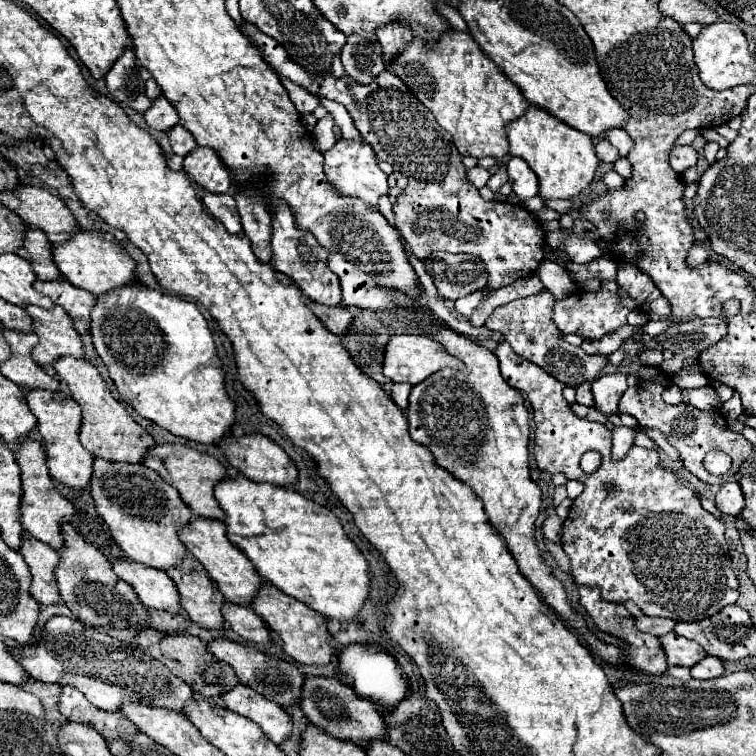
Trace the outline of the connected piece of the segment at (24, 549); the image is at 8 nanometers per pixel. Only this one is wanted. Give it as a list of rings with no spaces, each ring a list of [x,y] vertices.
[[[23,531],[23,545],[21,545],[21,555],[25,557],[25,563],[29,565],[29,571],[31,571],[31,597],[37,601],[37,603],[59,603],[61,597],[59,597],[59,591],[57,591],[57,581],[55,581],[55,575],[53,575],[53,569],[59,561],[59,553],[37,541],[35,537],[31,537],[27,531]]]

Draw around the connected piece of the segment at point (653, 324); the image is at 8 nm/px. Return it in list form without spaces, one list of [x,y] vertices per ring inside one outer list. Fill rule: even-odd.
[[[659,319],[659,321],[649,321],[647,325],[643,325],[643,333],[647,333],[647,335],[659,335],[659,333],[663,333],[667,327],[671,327],[671,325],[675,325],[675,323],[671,323],[671,321],[667,321],[667,319]]]

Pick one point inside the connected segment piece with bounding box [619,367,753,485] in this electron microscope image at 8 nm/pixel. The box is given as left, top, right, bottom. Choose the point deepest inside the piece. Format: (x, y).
(694, 433)

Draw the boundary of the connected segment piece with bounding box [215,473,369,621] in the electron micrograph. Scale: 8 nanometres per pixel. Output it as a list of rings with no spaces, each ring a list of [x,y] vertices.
[[[245,475],[237,477],[223,477],[219,483],[215,483],[215,499],[219,507],[225,511],[225,527],[227,537],[237,549],[241,549],[257,573],[271,581],[277,589],[291,595],[293,599],[305,603],[307,607],[315,609],[317,613],[337,619],[337,621],[353,621],[359,609],[363,607],[363,601],[369,593],[369,575],[367,575],[367,561],[357,551],[357,547],[345,537],[341,523],[337,517],[317,503],[305,499],[293,489],[269,485],[269,483],[253,483]]]

